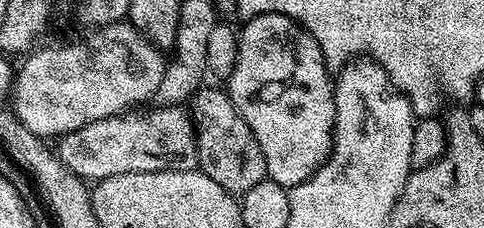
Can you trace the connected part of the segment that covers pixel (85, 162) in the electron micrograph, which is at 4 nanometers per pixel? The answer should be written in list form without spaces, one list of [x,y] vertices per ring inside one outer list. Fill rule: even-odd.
[[[162,105],[152,106],[152,111],[143,111],[147,109],[132,109],[122,115],[111,115],[108,119],[101,121],[93,121],[89,125],[85,125],[76,131],[70,131],[68,135],[62,136],[58,140],[57,154],[60,161],[65,164],[70,171],[77,173],[84,181],[98,181],[105,177],[117,177],[121,173],[145,173],[146,171],[194,171],[199,162],[199,154],[197,153],[197,145],[195,144],[195,125],[192,116],[188,114],[182,106],[164,107]]]

